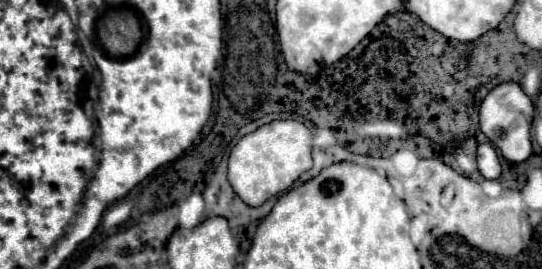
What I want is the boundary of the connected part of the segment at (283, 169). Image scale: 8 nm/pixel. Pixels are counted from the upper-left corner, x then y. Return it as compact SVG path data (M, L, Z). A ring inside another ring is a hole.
M275 120L275 122L259 126L251 134L245 134L237 142L237 146L229 154L227 180L229 180L231 188L233 188L233 192L247 206L261 206L267 198L285 192L311 166L313 166L313 162L311 162L311 132L309 132L309 128L305 124L301 124L301 122L295 122L295 120Z

